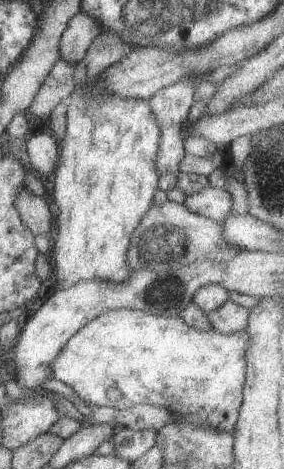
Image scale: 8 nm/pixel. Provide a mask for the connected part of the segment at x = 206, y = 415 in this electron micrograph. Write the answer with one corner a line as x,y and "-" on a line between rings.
136,309
108,310
99,313
80,328
52,362
52,378
68,384
79,398
95,407
116,410
134,406
158,406
174,412
174,424
193,424
233,432
244,400
248,332
222,334
214,327
196,330
179,315
156,316

